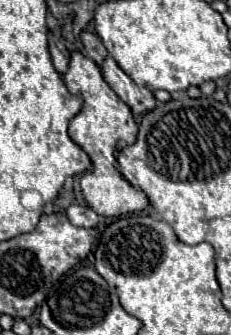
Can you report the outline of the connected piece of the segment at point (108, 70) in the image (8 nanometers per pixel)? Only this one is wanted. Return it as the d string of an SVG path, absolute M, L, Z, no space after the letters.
M107 58L101 66L105 82L111 86L111 90L131 108L135 116L147 114L149 110L155 108L155 96L151 90L137 86L119 66L113 58Z

